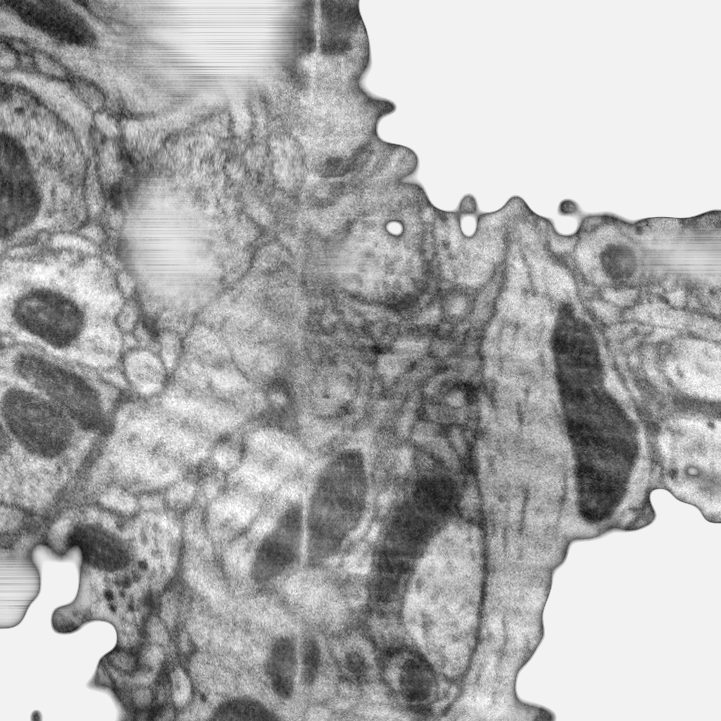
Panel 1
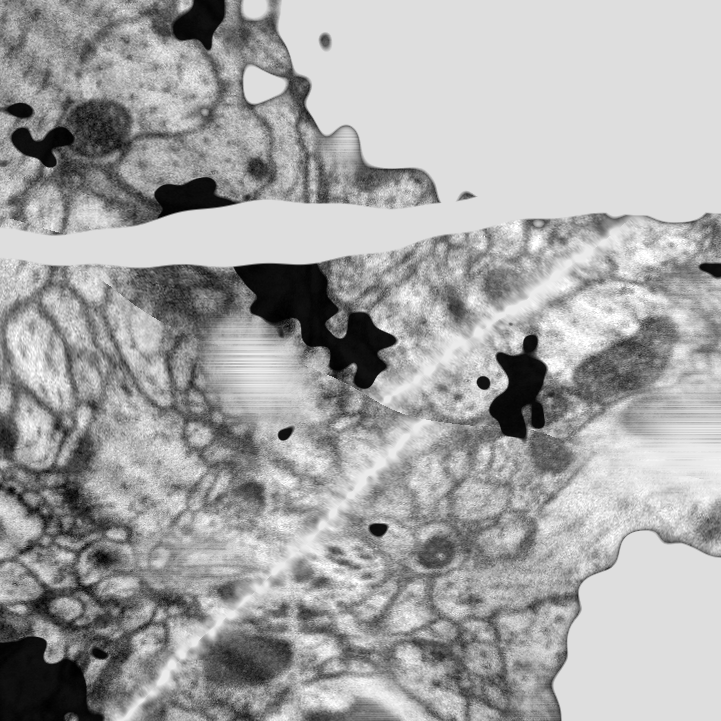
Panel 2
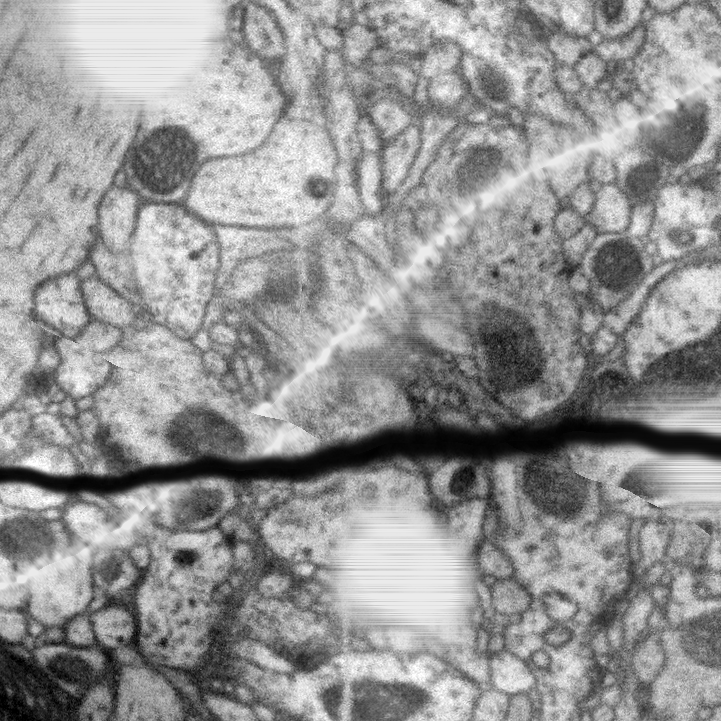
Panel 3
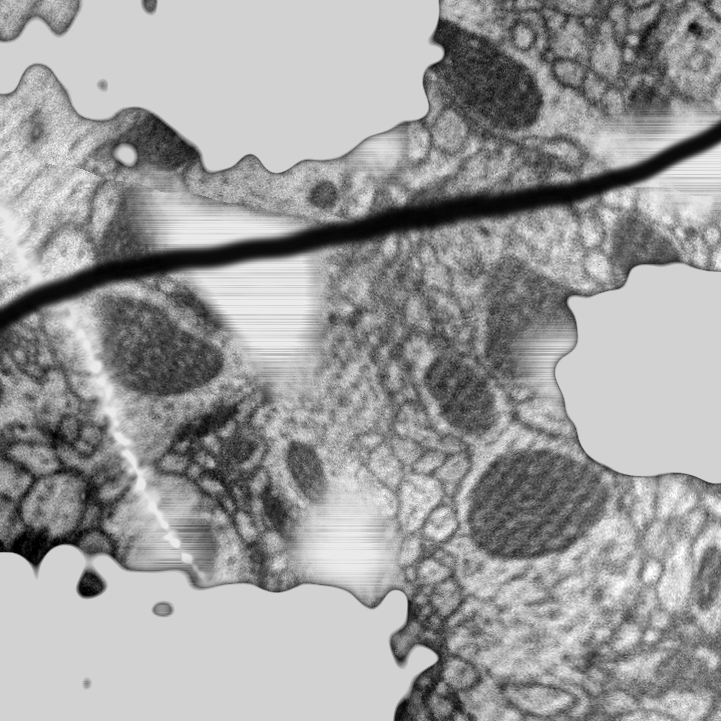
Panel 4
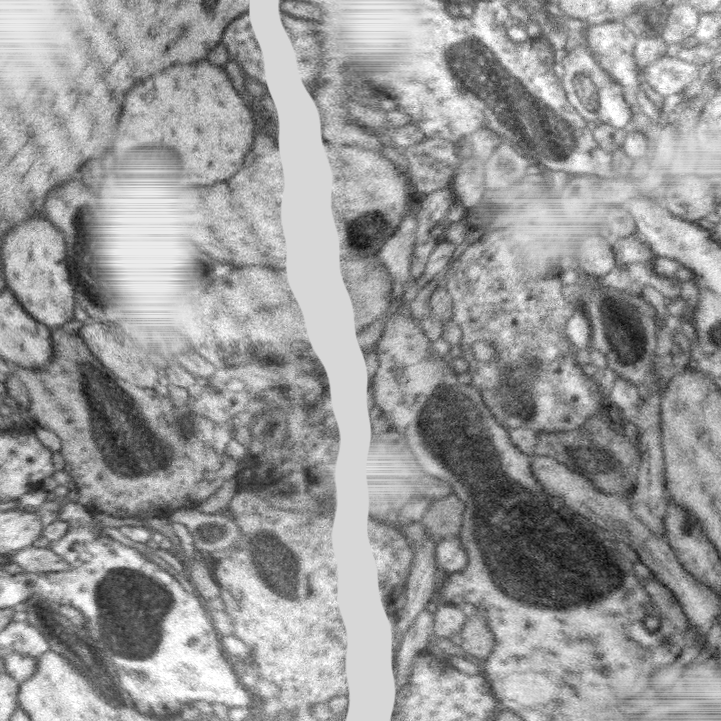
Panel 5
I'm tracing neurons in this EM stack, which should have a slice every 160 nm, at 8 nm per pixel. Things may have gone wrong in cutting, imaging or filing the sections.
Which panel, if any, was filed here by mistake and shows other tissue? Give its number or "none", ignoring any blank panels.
1

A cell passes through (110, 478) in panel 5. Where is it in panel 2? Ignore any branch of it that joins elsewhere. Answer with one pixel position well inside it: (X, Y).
(135, 472)

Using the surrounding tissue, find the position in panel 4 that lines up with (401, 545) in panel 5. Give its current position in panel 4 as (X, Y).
(396, 497)

